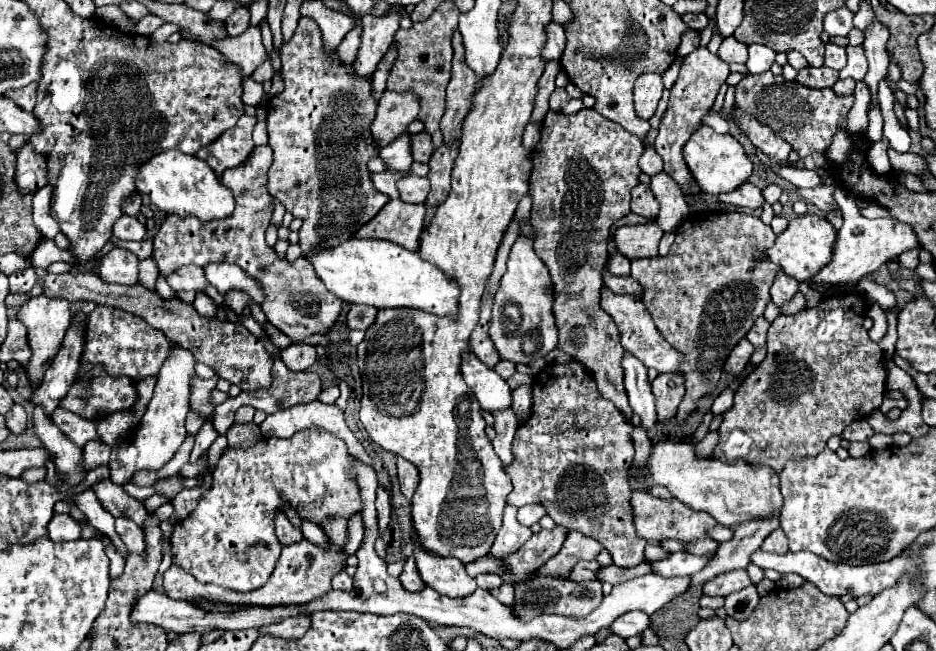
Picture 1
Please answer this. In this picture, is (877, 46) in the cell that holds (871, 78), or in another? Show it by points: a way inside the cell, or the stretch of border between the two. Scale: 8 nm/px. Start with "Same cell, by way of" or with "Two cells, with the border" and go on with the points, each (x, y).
Same cell, by way of (878, 62)

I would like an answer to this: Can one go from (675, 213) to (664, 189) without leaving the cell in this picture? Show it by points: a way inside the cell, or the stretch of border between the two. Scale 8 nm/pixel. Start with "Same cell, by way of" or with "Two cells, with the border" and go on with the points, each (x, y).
Same cell, by way of (674, 205)

